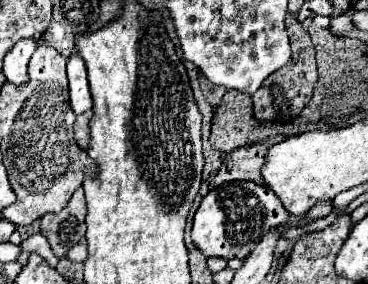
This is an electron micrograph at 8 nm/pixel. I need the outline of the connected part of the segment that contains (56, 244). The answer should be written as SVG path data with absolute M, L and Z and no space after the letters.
M77 188L75 194L71 196L71 200L67 202L67 206L57 212L57 214L43 214L41 218L41 234L49 240L51 244L51 250L57 258L65 258L67 252L75 246L75 244L81 244L83 238L85 238L85 214L87 214L87 204L85 204L85 196L83 196L83 188Z

